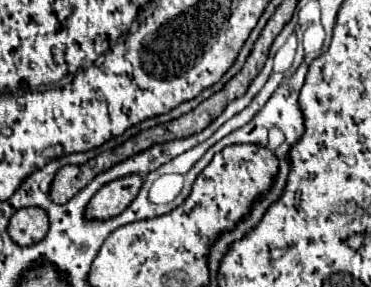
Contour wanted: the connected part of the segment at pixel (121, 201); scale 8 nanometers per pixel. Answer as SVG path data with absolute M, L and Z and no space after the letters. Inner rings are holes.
M129 174L105 184L89 202L87 216L105 220L121 214L137 196L143 180L139 174Z

